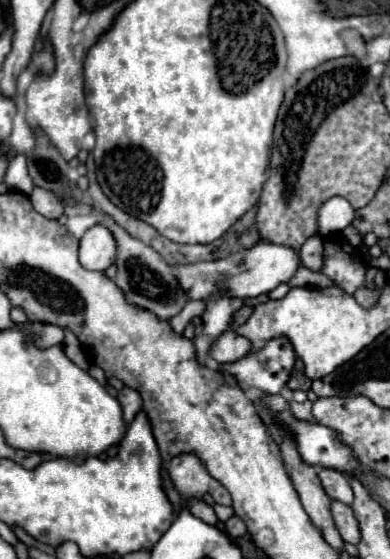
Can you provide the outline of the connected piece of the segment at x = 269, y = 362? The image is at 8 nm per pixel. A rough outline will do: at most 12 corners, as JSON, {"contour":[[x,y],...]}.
{"contour":[[287,337],[223,365],[243,389],[279,393],[295,365]]}

